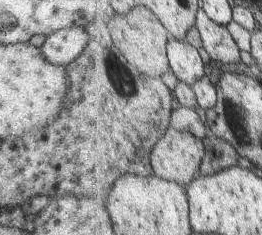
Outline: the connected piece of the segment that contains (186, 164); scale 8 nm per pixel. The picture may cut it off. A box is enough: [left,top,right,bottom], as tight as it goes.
[152,125,205,188]

